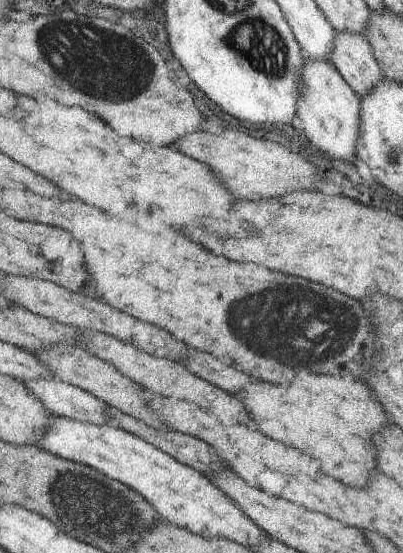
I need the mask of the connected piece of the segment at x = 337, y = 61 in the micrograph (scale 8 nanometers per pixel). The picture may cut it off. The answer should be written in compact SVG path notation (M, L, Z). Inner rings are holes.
M338 32L330 59L359 97L370 93L383 79L373 48L362 34Z

